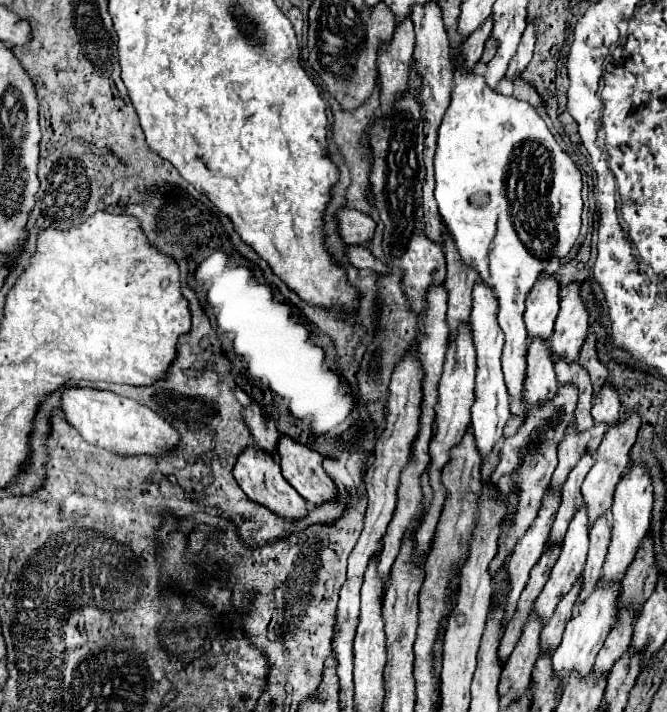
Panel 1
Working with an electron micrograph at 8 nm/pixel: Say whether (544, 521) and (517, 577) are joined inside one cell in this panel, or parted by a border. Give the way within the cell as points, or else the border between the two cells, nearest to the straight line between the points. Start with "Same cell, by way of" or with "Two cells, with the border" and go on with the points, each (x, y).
Same cell, by way of (534, 549)

